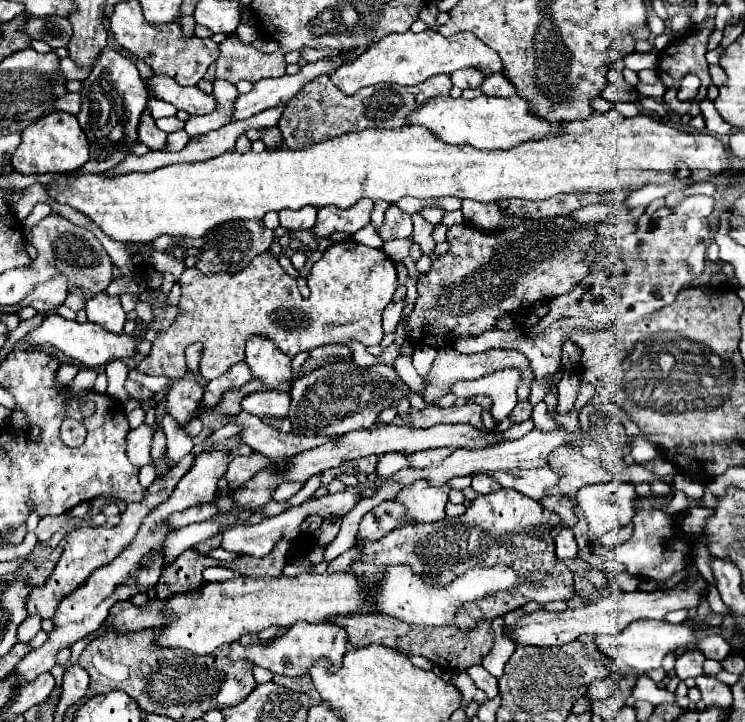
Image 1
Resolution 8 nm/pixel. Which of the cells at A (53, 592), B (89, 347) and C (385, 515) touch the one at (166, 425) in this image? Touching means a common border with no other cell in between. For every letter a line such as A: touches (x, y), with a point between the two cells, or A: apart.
A: touches (180, 459)
B: apart
C: apart

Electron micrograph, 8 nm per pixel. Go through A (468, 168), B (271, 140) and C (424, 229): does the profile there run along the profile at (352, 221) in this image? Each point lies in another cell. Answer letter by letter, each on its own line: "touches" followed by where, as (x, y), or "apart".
A: touches (350, 207)
B: apart
C: apart

